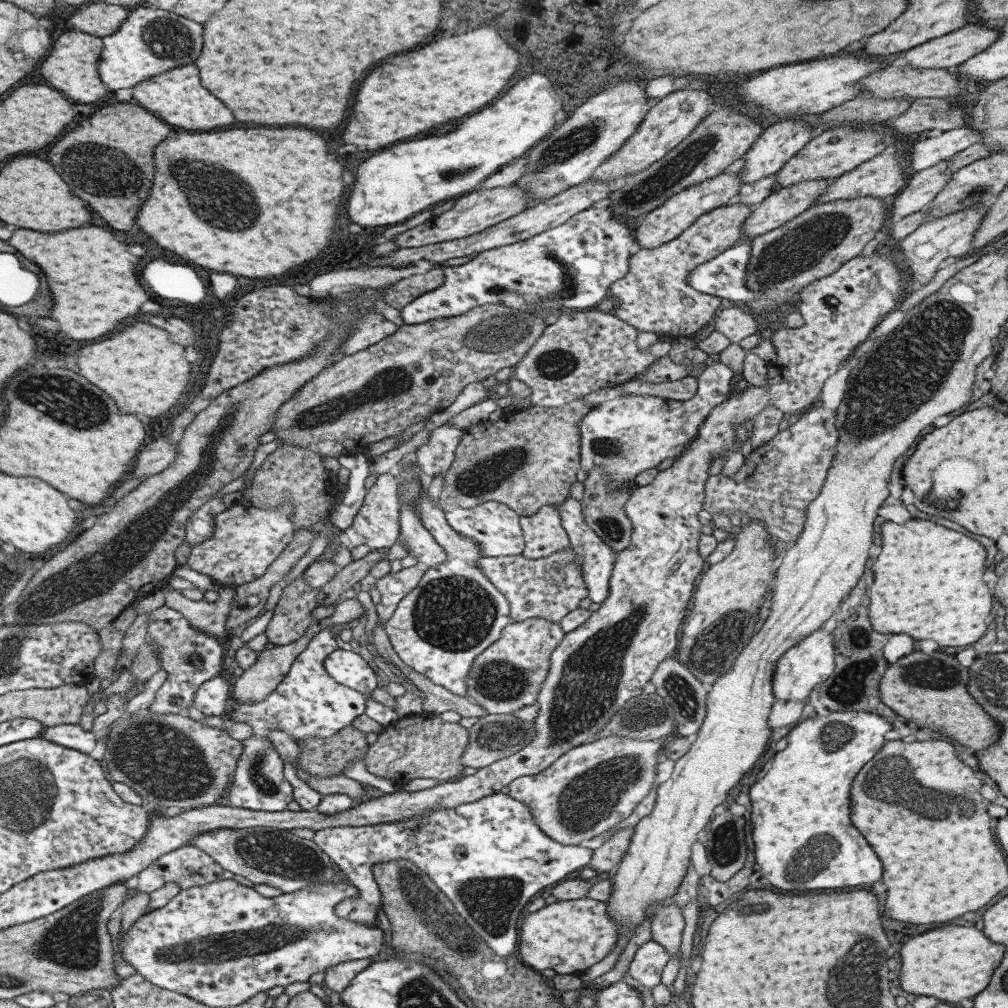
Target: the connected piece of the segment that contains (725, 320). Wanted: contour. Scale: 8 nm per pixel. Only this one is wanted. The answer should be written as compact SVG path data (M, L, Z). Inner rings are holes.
M741 305L718 311L713 320L716 331L728 337L731 343L738 343L757 331L757 322Z

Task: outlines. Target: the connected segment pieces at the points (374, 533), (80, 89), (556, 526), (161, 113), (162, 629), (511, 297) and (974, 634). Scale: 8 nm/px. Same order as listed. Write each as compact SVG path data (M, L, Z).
M390 473L381 474L376 479L374 486L366 491L362 506L353 518L353 523L348 528L341 530L339 543L342 545L339 547L352 550L360 544L364 544L373 551L377 551L391 547L396 542L401 534L399 530L399 512L401 511L399 481L398 477Z
M72 30L58 36L53 43L48 58L40 64L40 74L46 78L50 86L64 92L72 100L78 100L84 104L98 102L107 93L105 84L98 74L98 62L103 49L103 42L100 37L88 34L80 30Z
M544 505L529 517L520 517L525 548L521 553L532 560L546 558L571 547L556 505Z
M195 64L176 67L157 77L150 77L148 81L136 85L132 89L132 94L133 102L172 127L178 126L186 130L212 130L212 128L230 126L236 122L232 112L200 84L198 68Z
M166 604L151 610L145 623L147 635L157 647L161 670L167 672L164 684L156 691L155 699L149 706L151 713L184 714L184 710L193 705L194 693L199 686L218 676L226 643L198 630L178 609L174 610Z
M608 200L594 204L594 208L583 210L568 221L553 229L543 230L540 234L506 246L485 250L462 266L447 266L443 272L445 284L418 296L401 312L404 325L418 325L437 318L452 318L466 314L483 305L503 305L522 311L522 313L557 312L565 310L592 310L609 298L610 285L626 278L630 257L641 246L635 241L637 221L621 220L616 211L609 206Z
M910 520L906 524L885 521L880 528L882 552L872 564L874 582L870 588L870 622L882 634L908 634L916 640L934 640L938 646L968 646L986 632L986 618L992 612L992 596L982 582L986 550L980 542L954 530L936 526L928 520Z

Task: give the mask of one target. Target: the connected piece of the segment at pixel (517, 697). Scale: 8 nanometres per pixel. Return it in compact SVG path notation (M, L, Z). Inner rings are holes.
M540 617L505 626L500 638L473 660L467 676L466 697L485 708L490 715L510 715L523 706L534 704L547 679L551 654L564 635L559 622Z

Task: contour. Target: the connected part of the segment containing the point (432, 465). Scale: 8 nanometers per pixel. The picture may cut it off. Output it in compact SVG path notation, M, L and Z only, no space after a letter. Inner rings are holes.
M446 423L429 434L429 439L416 449L413 456L423 474L427 474L430 478L440 473L445 474L454 462L463 431L457 426Z

